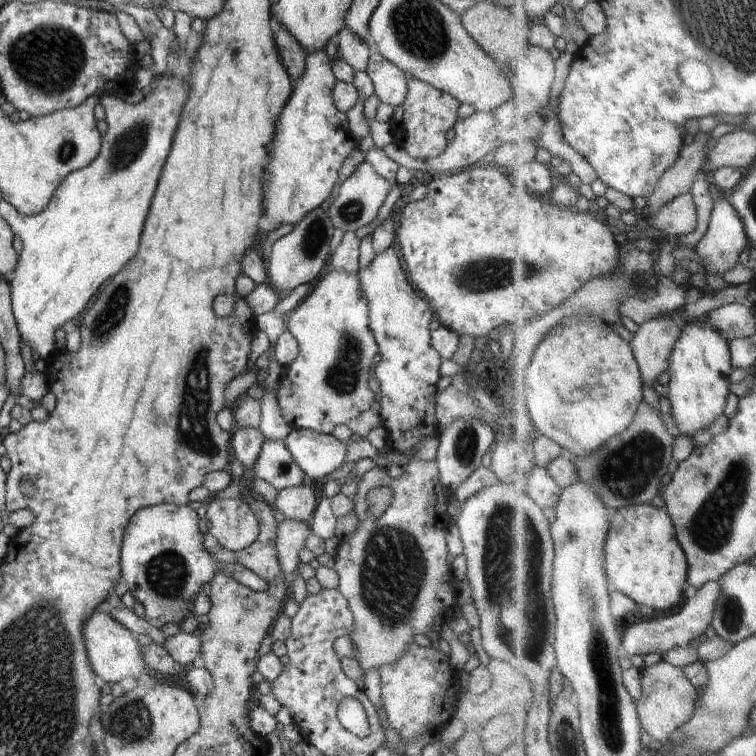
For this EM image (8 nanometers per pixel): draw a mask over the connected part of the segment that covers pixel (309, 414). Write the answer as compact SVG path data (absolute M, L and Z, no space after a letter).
M326 268L312 285L306 300L292 311L285 325L297 340L299 353L290 366L282 367L280 374L277 401L282 416L292 428L331 435L338 424L348 424L352 418L366 412L375 400L375 394L368 387L368 379L373 375L379 348L370 330L368 299L363 294L359 274Z

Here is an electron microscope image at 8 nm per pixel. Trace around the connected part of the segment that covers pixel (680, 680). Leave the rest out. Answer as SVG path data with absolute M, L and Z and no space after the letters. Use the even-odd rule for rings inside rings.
M666 660L644 667L642 671L643 693L637 701L642 726L653 736L655 743L672 740L677 730L695 717L702 689L694 685L682 667L673 666Z

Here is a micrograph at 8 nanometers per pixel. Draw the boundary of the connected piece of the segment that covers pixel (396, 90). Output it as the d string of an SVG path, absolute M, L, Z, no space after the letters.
M374 52L369 56L365 71L370 76L376 96L379 96L382 103L395 107L404 102L408 92L408 76L403 70L380 56L380 53Z

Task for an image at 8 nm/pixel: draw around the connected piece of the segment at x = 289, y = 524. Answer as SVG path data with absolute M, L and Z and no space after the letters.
M285 519L277 524L277 557L284 573L294 572L300 562L299 552L305 548L307 538L312 534L309 524Z

